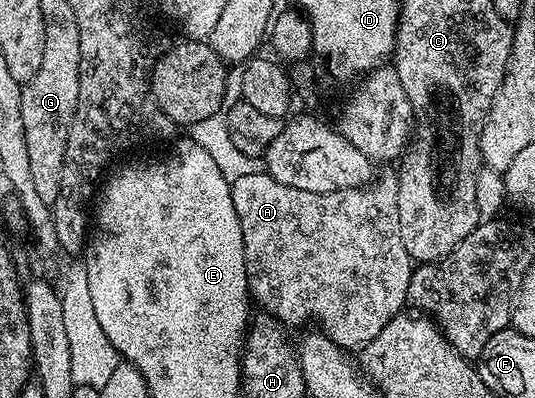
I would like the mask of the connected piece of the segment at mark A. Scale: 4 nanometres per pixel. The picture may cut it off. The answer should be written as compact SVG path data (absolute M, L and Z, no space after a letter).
M266 172L254 176L241 176L232 182L232 199L234 212L238 212L238 220L242 224L242 240L244 241L244 259L246 260L246 280L248 281L249 295L254 299L261 311L273 314L279 318L285 327L300 326L303 322L317 322L319 333L325 334L334 344L338 344L345 351L356 352L365 346L396 314L405 309L408 302L408 289L414 263L406 252L406 244L402 244L402 228L398 224L398 188L396 174L384 174L368 183L366 188L355 190L346 188L338 192L302 192L298 188L290 188L286 184L278 184Z

